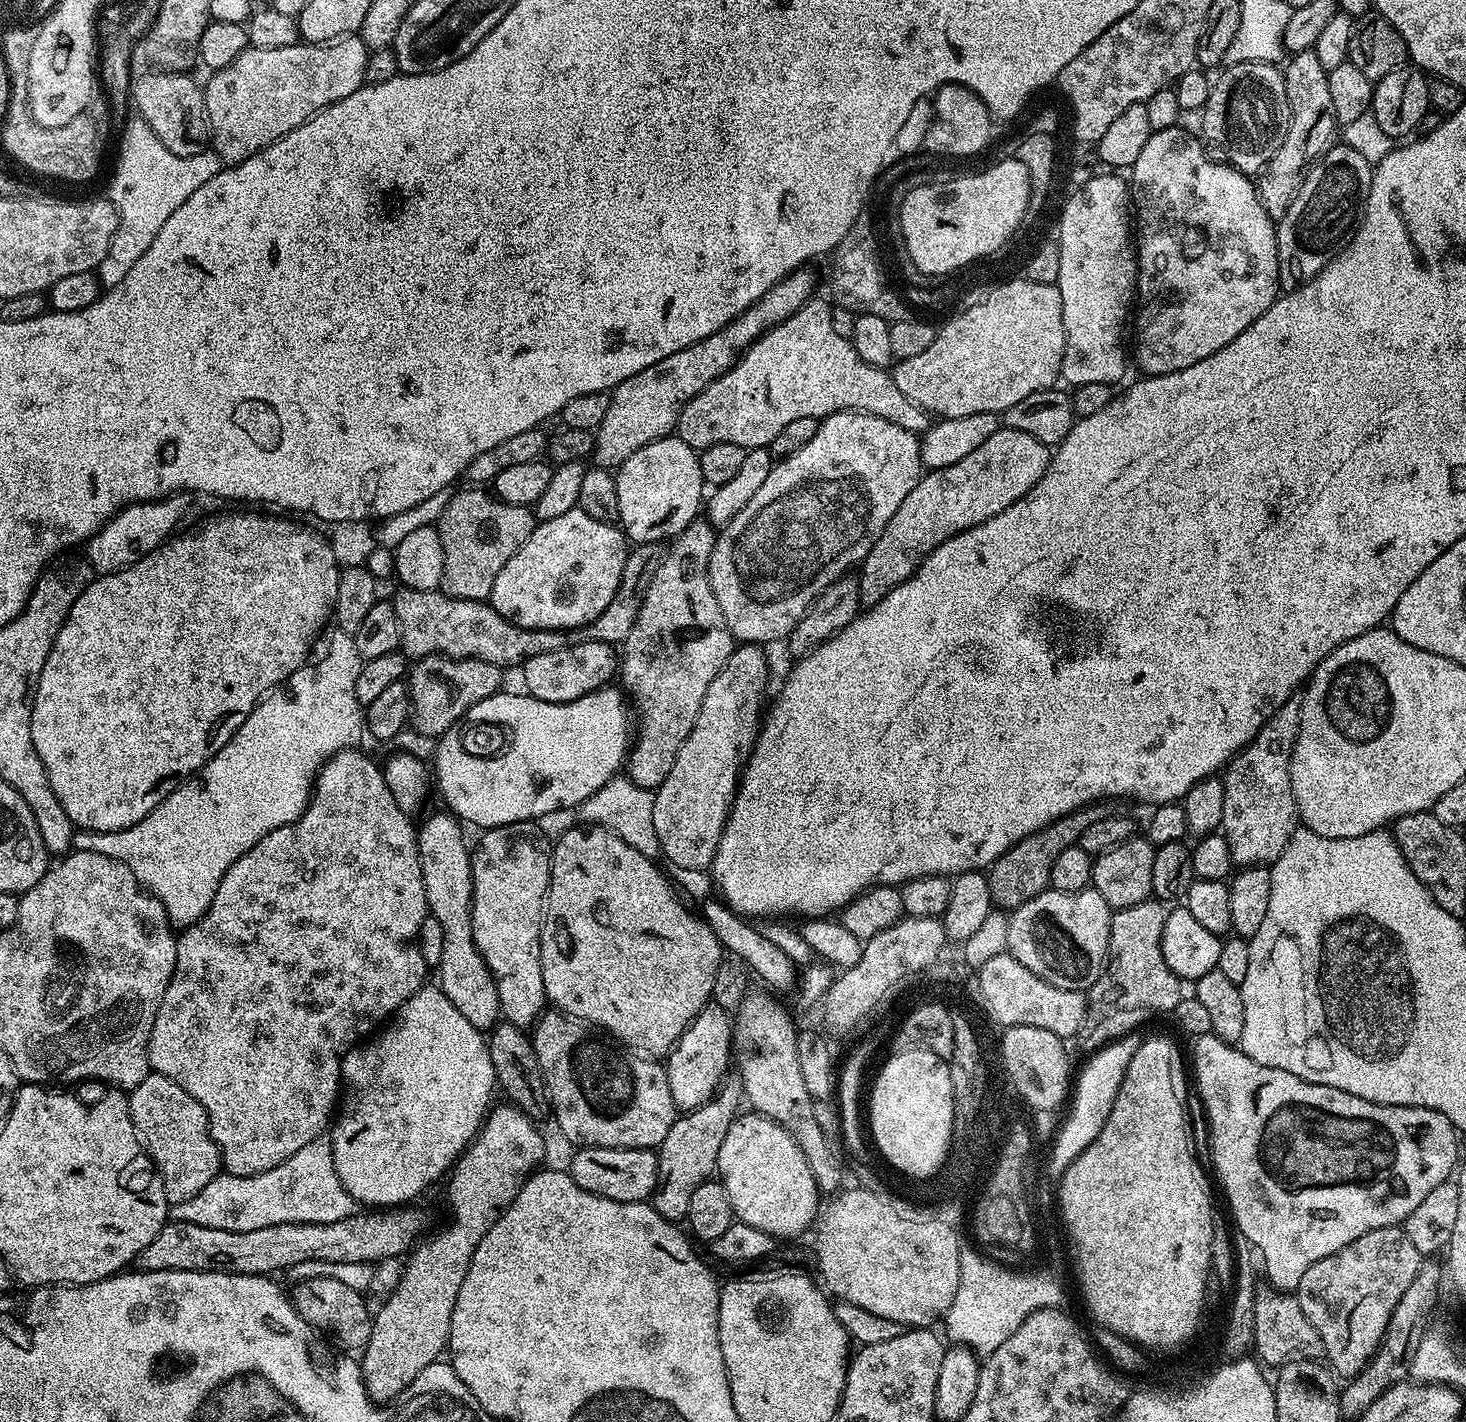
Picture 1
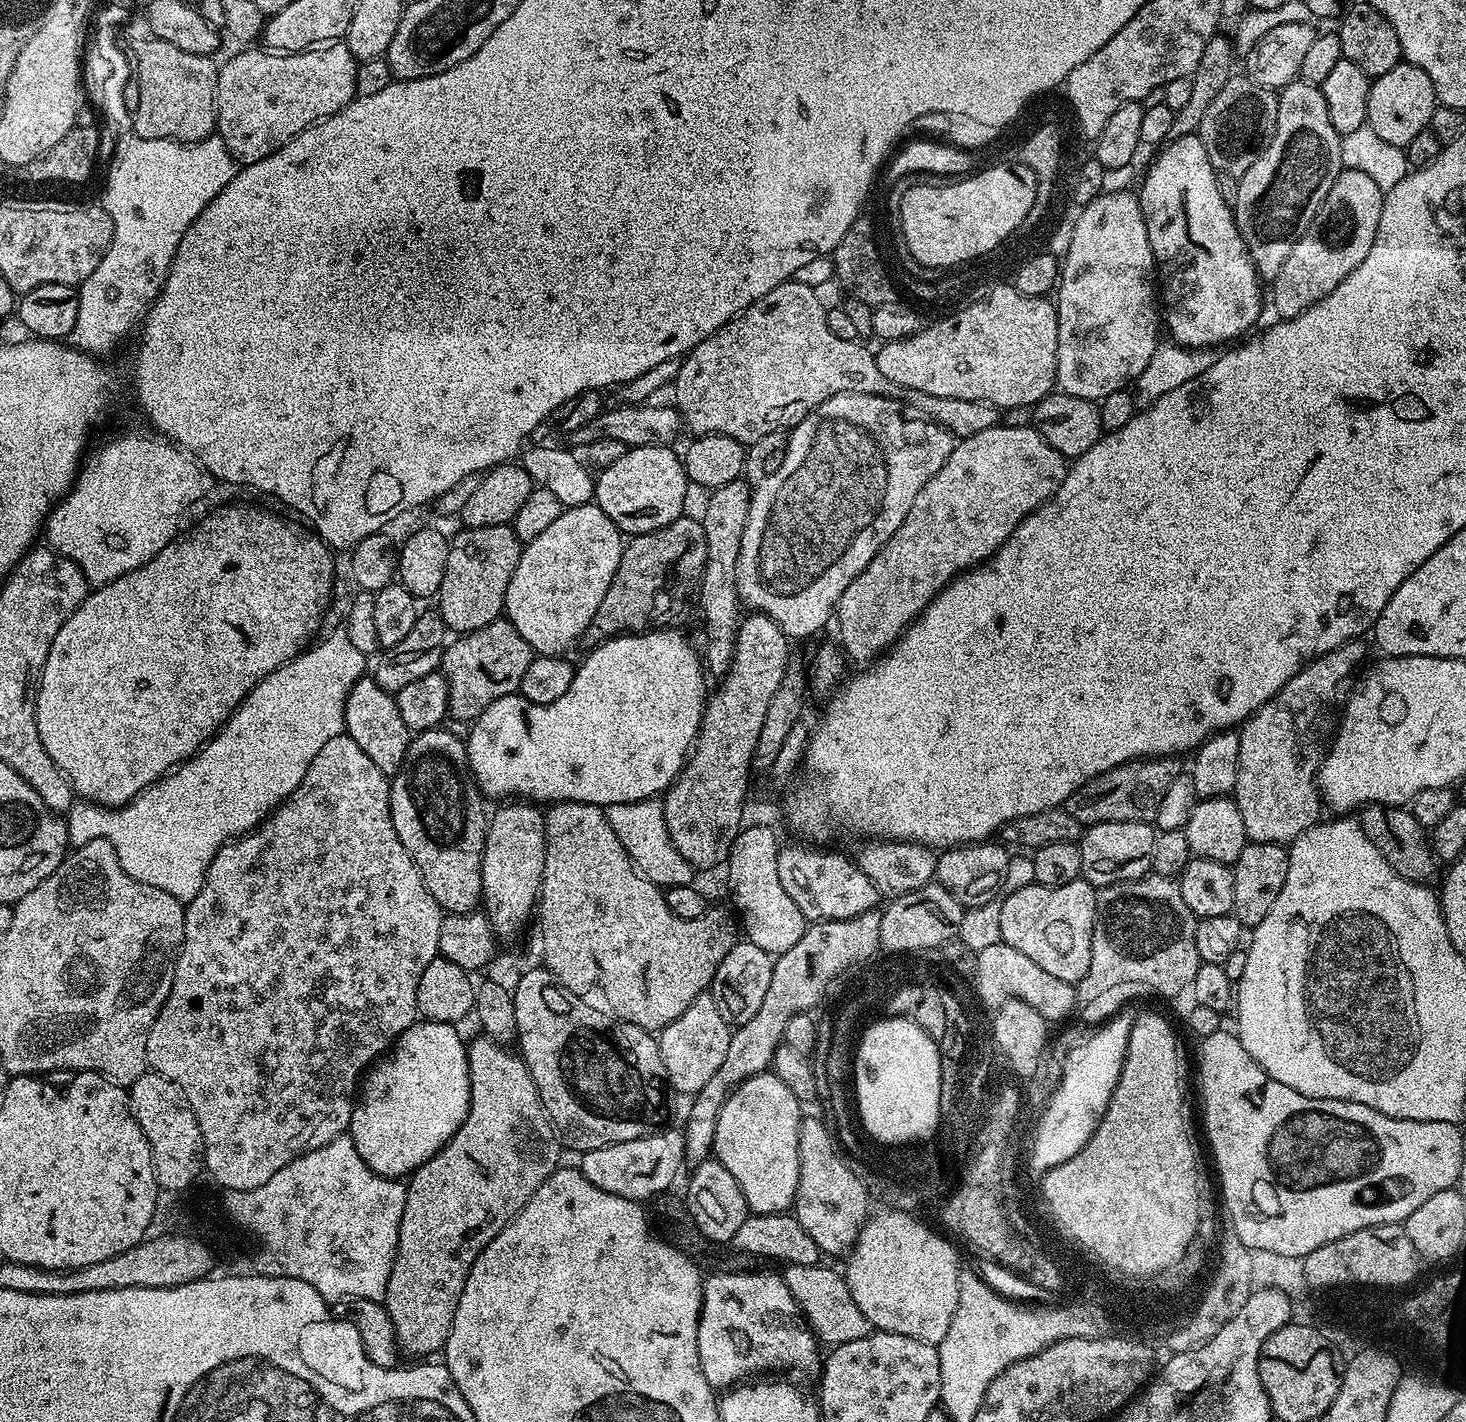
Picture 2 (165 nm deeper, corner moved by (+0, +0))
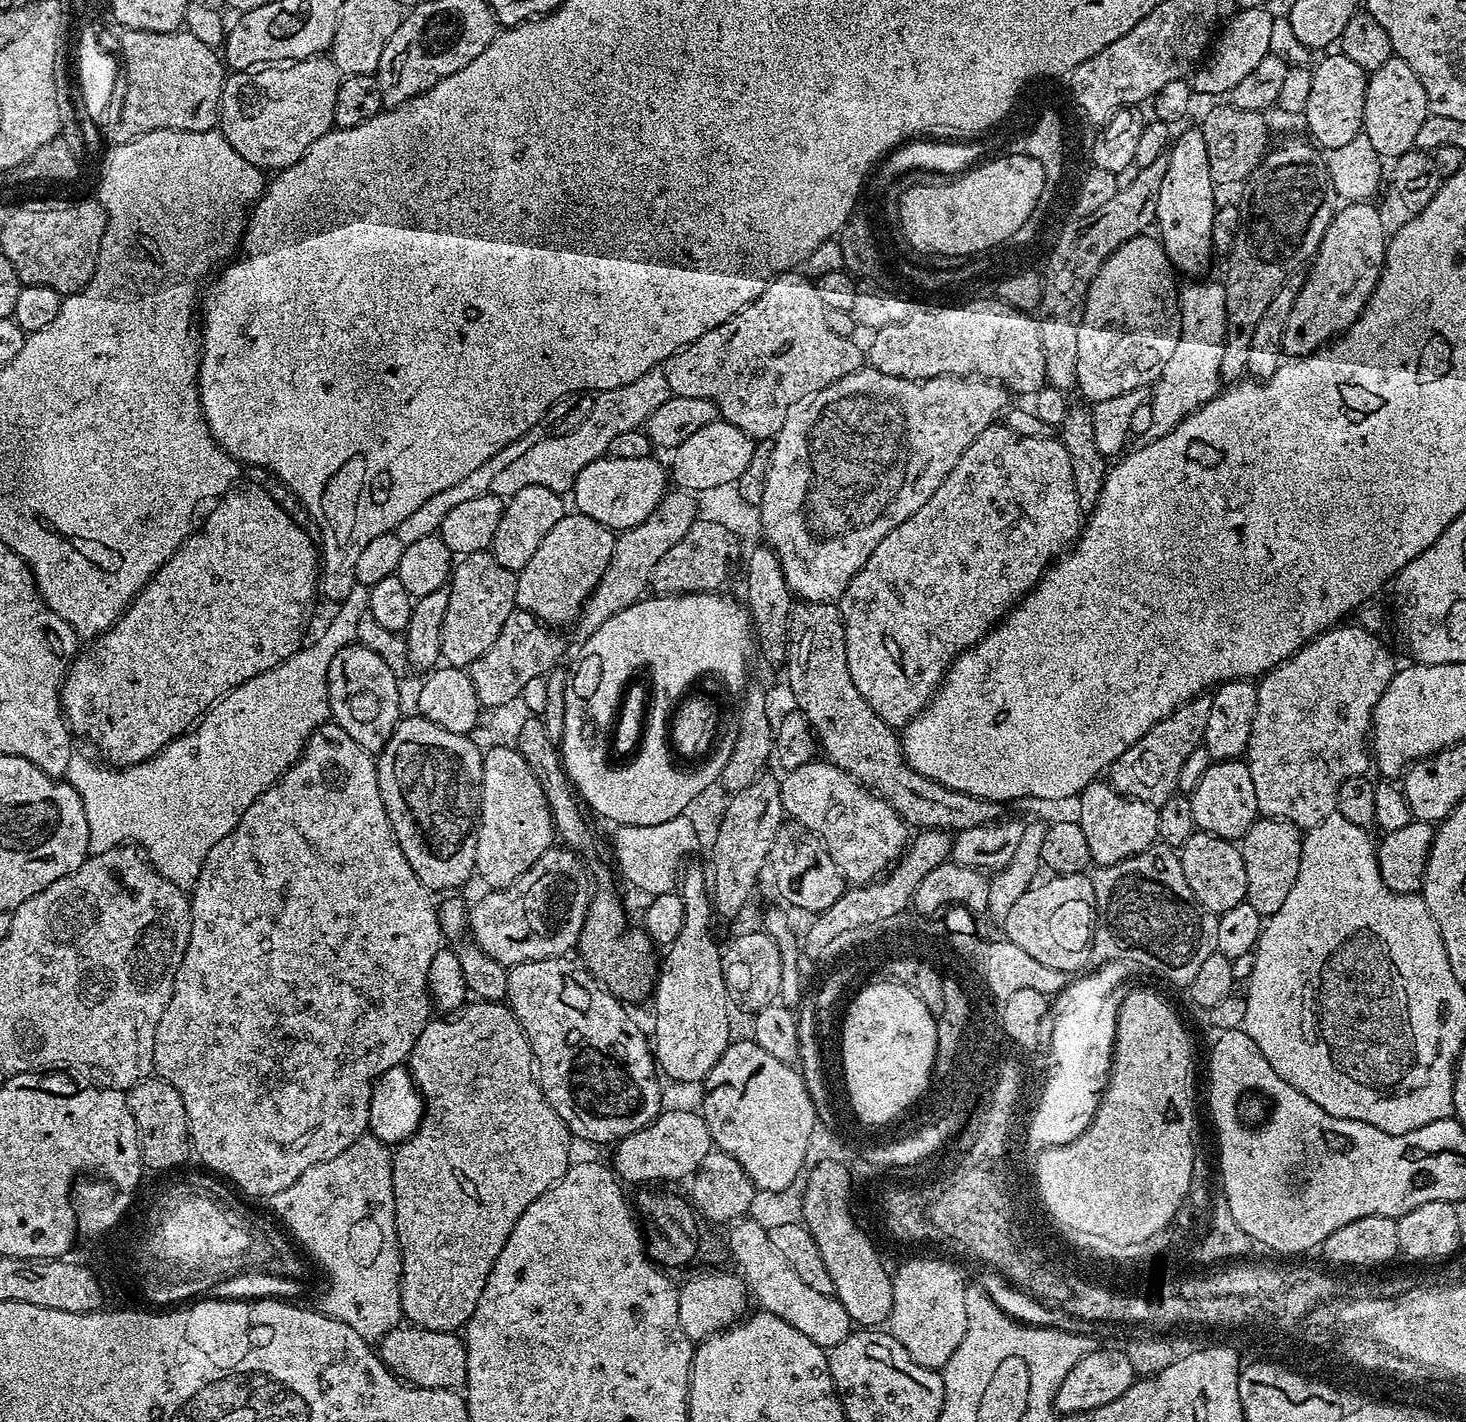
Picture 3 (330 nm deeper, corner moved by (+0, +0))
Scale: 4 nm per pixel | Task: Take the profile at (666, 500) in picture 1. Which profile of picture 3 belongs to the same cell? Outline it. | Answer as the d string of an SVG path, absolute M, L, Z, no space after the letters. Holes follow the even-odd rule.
M608 456L590 462L576 475L572 484L571 499L576 499L575 511L582 516L602 522L602 526L613 530L633 528L646 518L658 506L670 484L670 476L656 458L614 458Z

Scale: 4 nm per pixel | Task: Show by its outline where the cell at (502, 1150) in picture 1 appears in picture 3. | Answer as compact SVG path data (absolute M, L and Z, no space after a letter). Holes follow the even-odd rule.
M472 1002L467 1006L460 1008L458 1014L451 1018L440 1018L444 1020L429 1019L428 1025L422 1030L422 1034L418 1034L418 1038L412 1047L412 1054L406 1061L406 1067L412 1073L412 1081L414 1081L420 1090L420 1095L424 1097L424 1116L420 1120L420 1124L416 1127L416 1132L410 1138L403 1140L401 1144L395 1145L392 1153L392 1177L394 1178L394 1214L396 1215L396 1241L400 1244L400 1310L403 1319L409 1325L425 1328L426 1330L438 1330L439 1332L456 1332L463 1329L467 1324L470 1314L474 1314L474 1306L478 1306L478 1298L482 1298L482 1286L486 1286L486 1278L490 1274L490 1270L494 1266L494 1262L498 1258L498 1254L502 1252L502 1246L506 1246L506 1238L510 1238L510 1230L514 1230L514 1222L518 1222L518 1218L526 1210L526 1206L530 1206L530 1202L534 1202L534 1198L538 1198L542 1194L546 1194L546 1190L550 1190L555 1184L564 1177L566 1170L570 1166L568 1160L568 1147L574 1144L573 1137L568 1131L568 1127L562 1122L562 1118L558 1118L558 1114L554 1114L554 1106L550 1106L550 1102L546 1102L544 1092L540 1088L538 1079L538 1069L534 1063L532 1048L528 1044L526 1034L522 1030L522 1026L518 1022L518 1018L512 1013L511 1008L504 1002Z

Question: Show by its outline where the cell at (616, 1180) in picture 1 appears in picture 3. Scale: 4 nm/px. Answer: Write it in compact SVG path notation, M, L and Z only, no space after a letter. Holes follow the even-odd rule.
M676 1108L673 1112L661 1111L651 1124L619 1141L615 1148L610 1164L617 1177L635 1186L648 1186L653 1182L668 1182L664 1180L687 1181L698 1170L702 1158L713 1151L714 1145L708 1124L699 1111Z

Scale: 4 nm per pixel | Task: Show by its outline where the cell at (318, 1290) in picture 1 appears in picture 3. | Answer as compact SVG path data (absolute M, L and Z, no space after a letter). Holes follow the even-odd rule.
M397 1326L380 1337L378 1355L393 1376L417 1388L456 1390L466 1385L466 1344L456 1332Z

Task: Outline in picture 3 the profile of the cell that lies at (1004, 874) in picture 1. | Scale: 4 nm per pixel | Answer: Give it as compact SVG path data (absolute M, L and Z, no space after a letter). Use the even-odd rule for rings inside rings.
M1211 695L1195 696L1193 700L1187 700L1175 708L1171 716L1159 720L1137 744L1130 746L1130 750L1126 750L1126 754L1119 756L1107 769L1106 780L1112 791L1153 806L1165 804L1168 797L1176 792L1182 762L1186 762L1186 758L1190 758L1190 754L1203 745L1211 705Z

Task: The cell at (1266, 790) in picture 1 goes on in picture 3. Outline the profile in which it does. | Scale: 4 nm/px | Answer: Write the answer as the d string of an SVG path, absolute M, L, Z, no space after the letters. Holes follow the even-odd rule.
M1345 623L1343 626L1337 626L1334 628L1328 629L1328 631L1322 633L1320 636L1316 636L1308 644L1303 644L1298 651L1291 656L1290 659L1284 660L1276 668L1271 668L1269 672L1264 673L1262 679L1259 681L1258 687L1256 689L1256 713L1254 714L1254 722L1252 723L1252 729L1250 730L1250 742L1248 743L1248 750L1246 753L1246 763L1248 769L1250 770L1250 778L1254 780L1254 798L1256 799L1256 810L1261 817L1271 818L1273 820L1285 820L1290 822L1294 826L1298 826L1302 830L1307 830L1318 826L1318 822L1322 822L1322 818L1326 818L1330 815L1331 812L1336 811L1336 799L1338 798L1338 786L1342 786L1342 782L1346 782L1346 778L1354 778L1355 776L1365 775L1370 768L1370 733L1372 731L1372 715L1374 710L1378 706L1378 698L1382 698L1382 694L1386 690L1386 686L1392 681L1392 675L1398 671L1398 663L1392 657L1392 652L1375 636L1375 631L1369 630L1367 627L1359 626L1360 628L1355 628L1354 625Z

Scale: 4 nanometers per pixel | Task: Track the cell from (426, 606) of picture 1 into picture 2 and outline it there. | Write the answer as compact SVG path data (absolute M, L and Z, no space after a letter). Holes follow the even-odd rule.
M681 514L674 522L662 526L653 532L642 532L633 535L624 545L624 553L618 562L618 570L610 582L610 590L606 590L606 598L602 598L602 606L598 606L598 614L590 622L584 632L583 643L595 646L625 634L643 634L663 629L676 616L676 611L684 604L688 595L697 591L704 578L706 566L706 534L704 525L689 514Z

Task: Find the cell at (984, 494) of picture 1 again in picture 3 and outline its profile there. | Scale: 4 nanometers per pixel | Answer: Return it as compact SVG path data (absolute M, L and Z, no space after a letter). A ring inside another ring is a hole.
M1000 422L982 430L982 434L978 434L978 438L974 438L974 442L966 446L962 458L958 458L954 470L946 474L942 486L938 486L938 490L934 490L934 494L930 494L930 498L926 498L924 505L914 510L914 514L906 518L906 522L894 526L894 530L890 530L890 534L886 534L886 538L882 538L882 542L874 546L870 558L866 558L864 568L850 578L838 601L840 621L844 623L844 649L848 673L858 694L868 703L876 717L893 730L903 729L904 725L931 700L953 658L965 648L971 648L976 644L1012 607L1014 601L1025 592L1031 591L1045 568L1073 543L1081 524L1082 509L1076 500L1076 491L1070 474L1070 454L1066 454L1066 446L1062 446L1059 438L1022 438L1022 434L1014 434L1014 430L1004 427Z

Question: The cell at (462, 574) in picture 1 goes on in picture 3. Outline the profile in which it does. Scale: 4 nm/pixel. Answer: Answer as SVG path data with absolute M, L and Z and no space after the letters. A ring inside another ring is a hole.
M491 551L475 552L455 561L446 585L448 605L440 639L440 655L445 665L467 669L478 658L482 658L490 646L494 646L498 634L502 634L506 618L510 618L510 614L518 607L516 577L517 573L498 566Z

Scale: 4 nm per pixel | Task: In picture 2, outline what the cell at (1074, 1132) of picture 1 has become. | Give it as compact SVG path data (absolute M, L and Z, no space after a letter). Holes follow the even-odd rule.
M1128 1006L1121 1008L1112 1019L1104 1021L1102 1026L1089 1031L1092 1033L1081 1044L1074 1045L1065 1054L1064 1073L1060 1076L1060 1085L1057 1086L1056 1093L1051 1093L1044 1116L1034 1129L1036 1141L1032 1144L1032 1168L1036 1171L1033 1173L1037 1177L1043 1178L1047 1172L1054 1170L1054 1166L1062 1166L1062 1162L1074 1158L1074 1154L1078 1154L1078 1150L1082 1150L1082 1146L1090 1142L1094 1130L1100 1125L1100 1119L1103 1118L1104 1111L1108 1109L1108 1103L1114 1094L1126 1058L1130 1030L1137 1018L1137 1013L1131 1012L1132 1010Z

